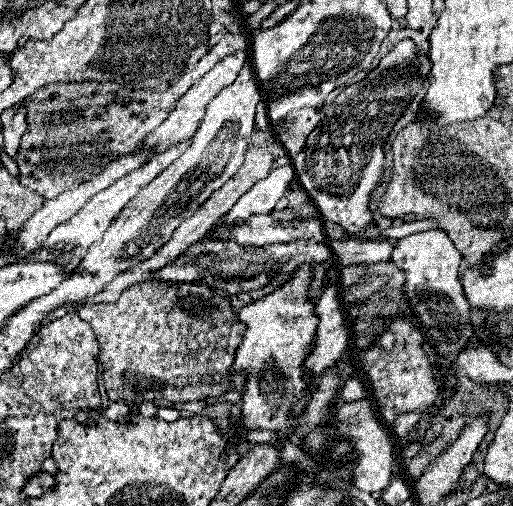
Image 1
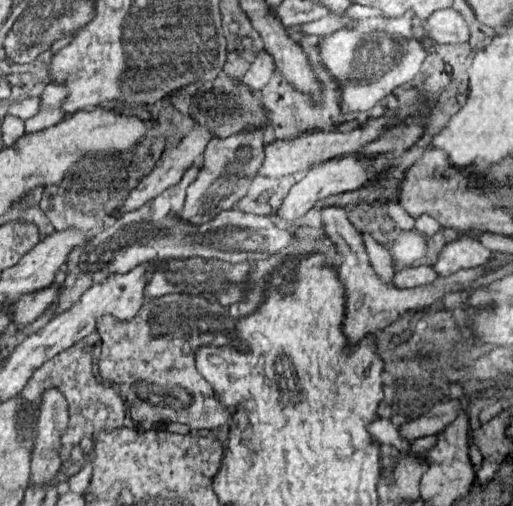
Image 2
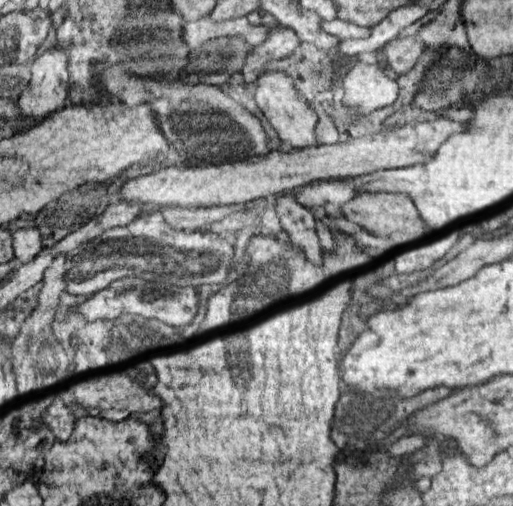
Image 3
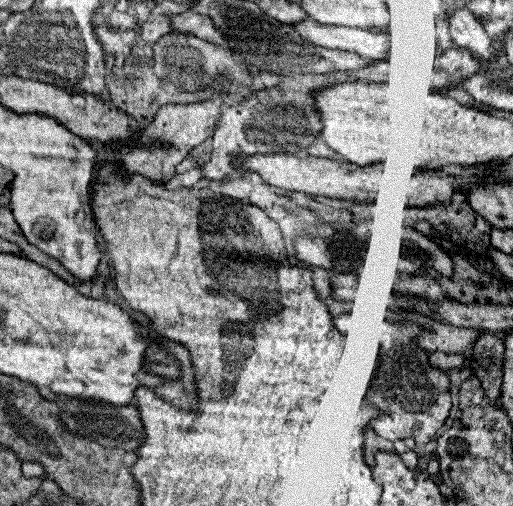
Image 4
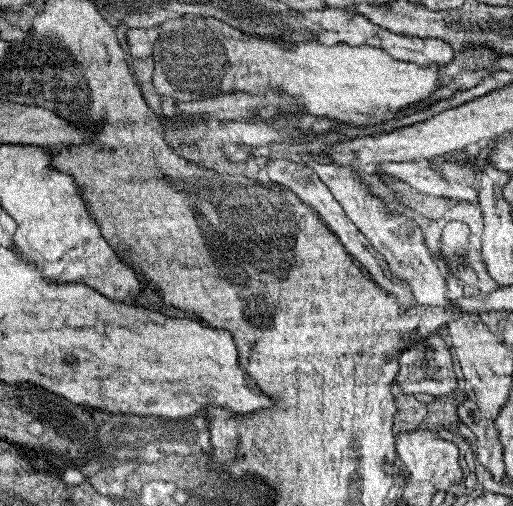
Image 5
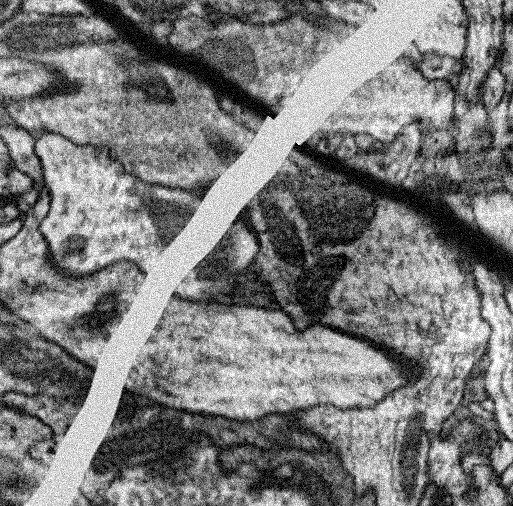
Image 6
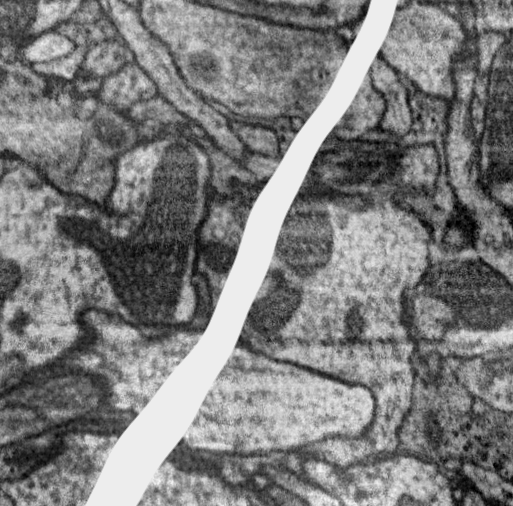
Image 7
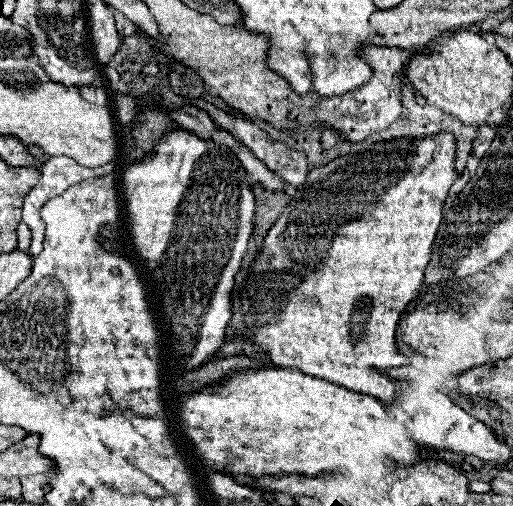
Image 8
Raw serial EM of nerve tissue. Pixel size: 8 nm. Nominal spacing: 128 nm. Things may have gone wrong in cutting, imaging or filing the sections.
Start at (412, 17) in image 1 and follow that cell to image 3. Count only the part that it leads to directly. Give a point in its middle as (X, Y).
(401, 54)

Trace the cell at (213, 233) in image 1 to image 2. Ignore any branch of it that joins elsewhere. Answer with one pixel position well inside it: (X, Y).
(347, 174)

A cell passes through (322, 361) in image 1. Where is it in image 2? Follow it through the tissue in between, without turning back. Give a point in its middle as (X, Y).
(370, 306)

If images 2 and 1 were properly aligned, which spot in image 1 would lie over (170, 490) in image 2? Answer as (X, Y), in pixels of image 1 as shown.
(152, 474)

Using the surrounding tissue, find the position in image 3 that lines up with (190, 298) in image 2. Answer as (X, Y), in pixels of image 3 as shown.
(163, 321)

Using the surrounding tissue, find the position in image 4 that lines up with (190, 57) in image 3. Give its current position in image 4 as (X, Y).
(300, 50)

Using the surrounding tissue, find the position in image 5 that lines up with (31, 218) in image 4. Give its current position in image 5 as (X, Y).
(42, 236)

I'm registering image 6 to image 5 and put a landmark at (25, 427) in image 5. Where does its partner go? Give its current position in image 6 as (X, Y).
(54, 399)

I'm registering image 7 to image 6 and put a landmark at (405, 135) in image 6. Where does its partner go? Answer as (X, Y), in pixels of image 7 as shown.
(382, 144)

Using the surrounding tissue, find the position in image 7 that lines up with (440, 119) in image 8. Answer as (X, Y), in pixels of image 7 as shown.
(432, 107)

